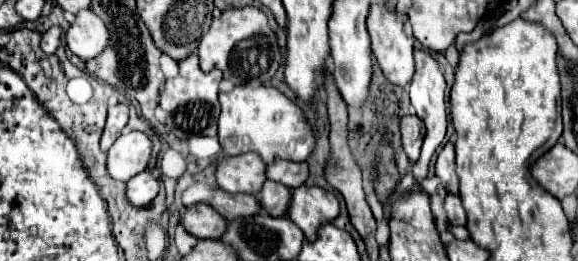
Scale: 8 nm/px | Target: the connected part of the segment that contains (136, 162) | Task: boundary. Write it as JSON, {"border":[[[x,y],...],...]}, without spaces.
{"border":[[[125,132],[109,148],[107,170],[115,180],[131,180],[149,164],[153,142],[145,132]]]}

